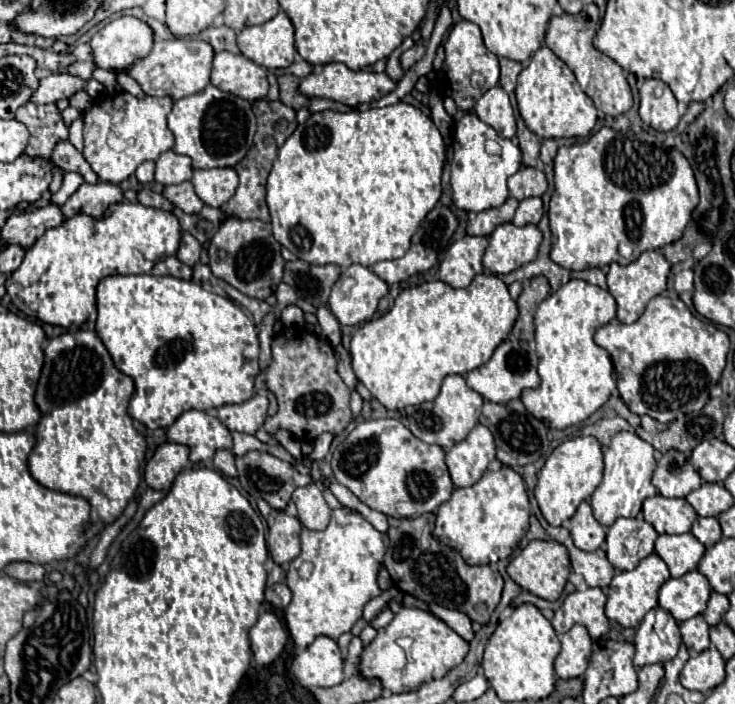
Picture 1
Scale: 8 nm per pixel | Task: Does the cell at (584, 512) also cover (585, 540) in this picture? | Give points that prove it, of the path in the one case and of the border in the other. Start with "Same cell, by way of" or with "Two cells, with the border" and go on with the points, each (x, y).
Same cell, by way of (584, 526)

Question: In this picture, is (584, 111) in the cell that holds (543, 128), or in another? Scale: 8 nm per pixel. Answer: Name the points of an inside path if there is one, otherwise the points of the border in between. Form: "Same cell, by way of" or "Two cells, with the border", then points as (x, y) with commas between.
Same cell, by way of (553, 118), (576, 100)

